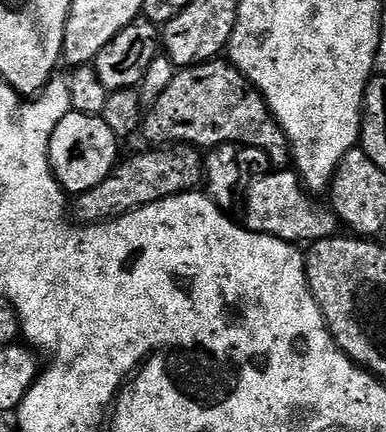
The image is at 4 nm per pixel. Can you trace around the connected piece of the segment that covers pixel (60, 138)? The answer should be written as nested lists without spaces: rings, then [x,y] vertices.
[[[70,113],[54,128],[54,136],[50,136],[48,159],[52,165],[52,174],[69,195],[90,192],[98,188],[98,184],[102,184],[102,180],[109,178],[116,169],[116,145],[116,134],[110,132],[110,124],[106,124],[104,117],[98,114]]]

